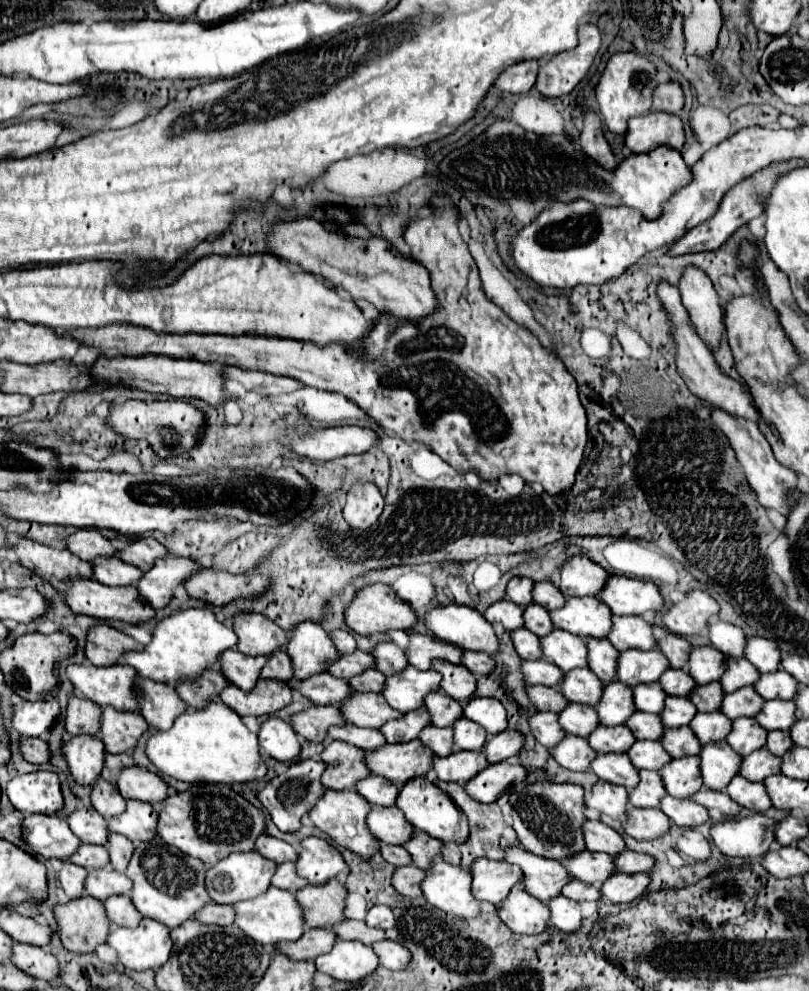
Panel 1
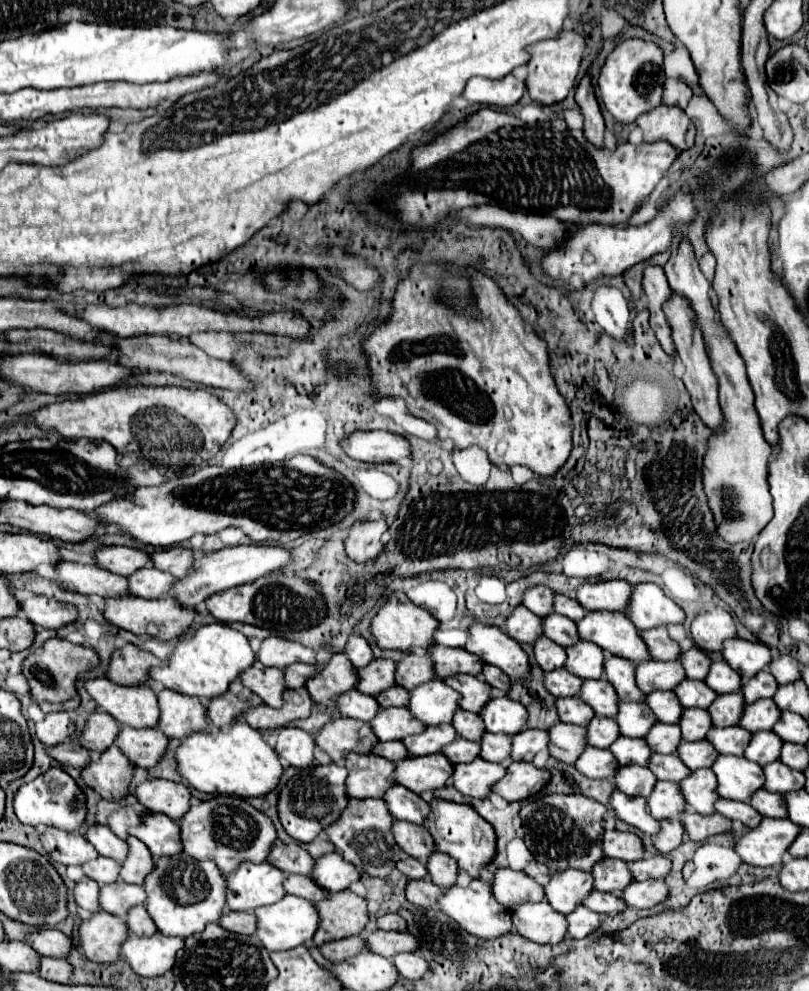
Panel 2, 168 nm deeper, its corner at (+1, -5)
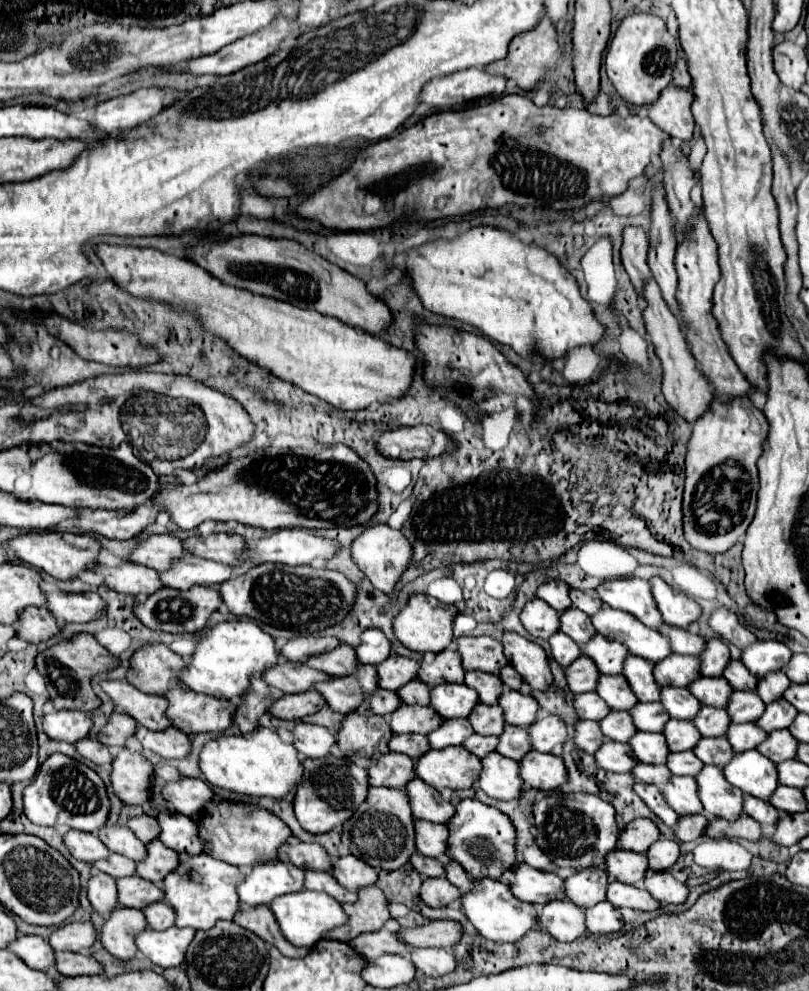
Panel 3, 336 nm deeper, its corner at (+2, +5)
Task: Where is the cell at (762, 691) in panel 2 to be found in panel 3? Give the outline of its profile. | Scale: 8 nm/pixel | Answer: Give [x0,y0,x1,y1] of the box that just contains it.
[755,672,791,704]

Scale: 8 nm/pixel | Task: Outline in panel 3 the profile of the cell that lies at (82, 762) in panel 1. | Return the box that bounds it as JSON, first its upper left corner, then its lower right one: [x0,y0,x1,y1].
[113,748,155,806]

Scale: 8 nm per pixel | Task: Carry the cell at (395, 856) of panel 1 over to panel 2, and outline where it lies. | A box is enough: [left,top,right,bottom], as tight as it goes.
[396,856,426,878]

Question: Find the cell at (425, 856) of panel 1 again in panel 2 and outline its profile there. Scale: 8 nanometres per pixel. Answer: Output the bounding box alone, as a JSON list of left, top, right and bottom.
[426,850,458,888]

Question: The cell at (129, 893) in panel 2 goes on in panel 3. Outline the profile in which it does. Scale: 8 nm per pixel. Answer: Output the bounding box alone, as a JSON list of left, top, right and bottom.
[117,876,163,908]

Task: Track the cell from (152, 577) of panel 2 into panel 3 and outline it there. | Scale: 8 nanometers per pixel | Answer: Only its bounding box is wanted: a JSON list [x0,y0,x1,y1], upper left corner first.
[161,554,233,590]

